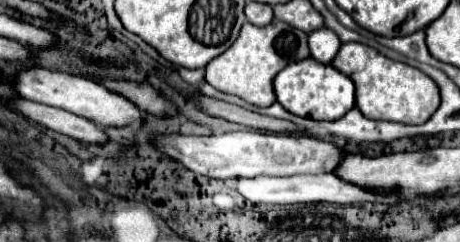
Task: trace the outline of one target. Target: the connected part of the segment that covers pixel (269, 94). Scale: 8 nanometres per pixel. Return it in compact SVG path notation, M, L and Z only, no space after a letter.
M246 23L242 27L236 43L206 65L206 69L204 69L206 81L212 87L216 87L218 91L238 95L246 103L252 103L258 107L270 107L276 101L274 87L272 87L274 77L290 61L302 61L304 57L310 57L306 33L292 29L288 25L284 25L284 27L286 27L286 33L280 31L280 27L276 23L266 25L266 27L256 27L252 23Z

